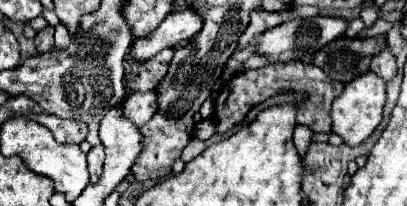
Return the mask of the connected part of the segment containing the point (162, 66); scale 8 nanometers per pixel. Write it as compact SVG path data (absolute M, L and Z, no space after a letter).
M162 49L158 55L138 63L130 51L124 55L124 67L126 67L126 87L130 93L134 91L152 91L168 73L168 65L172 61L174 49Z

